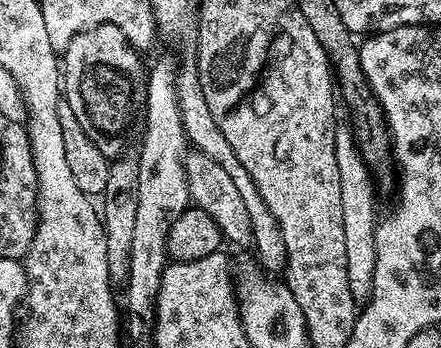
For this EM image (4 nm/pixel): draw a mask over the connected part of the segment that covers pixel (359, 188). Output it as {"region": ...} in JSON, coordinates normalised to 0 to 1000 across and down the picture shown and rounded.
{"region":[[[764,359],[757,437],[766,448],[766,506],[776,529],[776,644],[785,655],[785,805],[805,856],[825,862],[844,839],[848,759],[853,756],[848,667],[857,612],[853,615],[853,557],[844,549],[848,506],[812,437],[807,394],[798,388],[796,359]]]}

